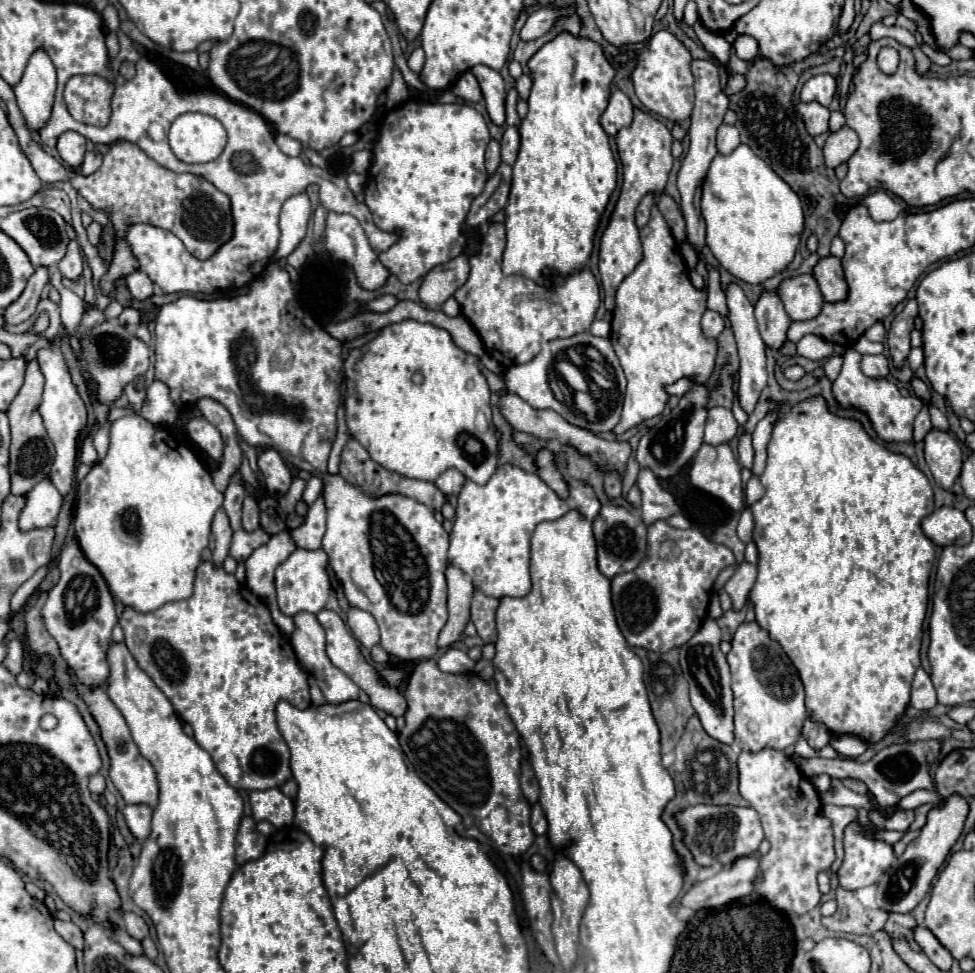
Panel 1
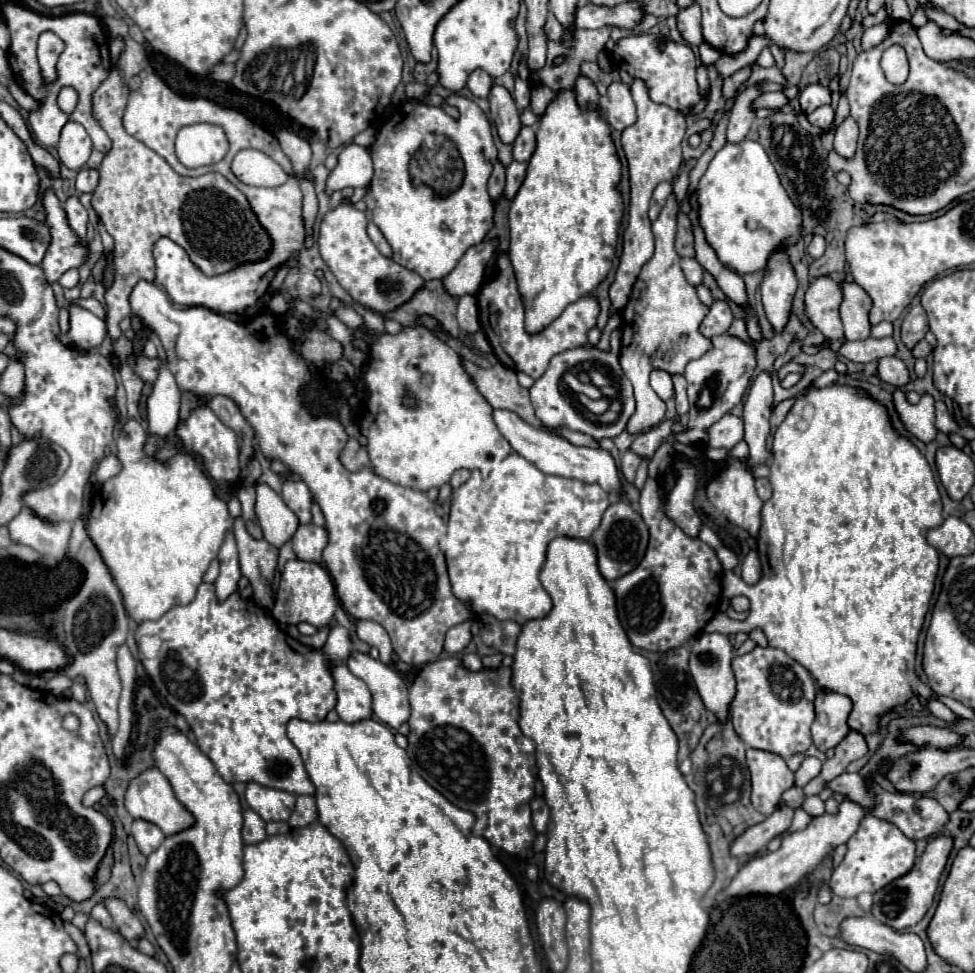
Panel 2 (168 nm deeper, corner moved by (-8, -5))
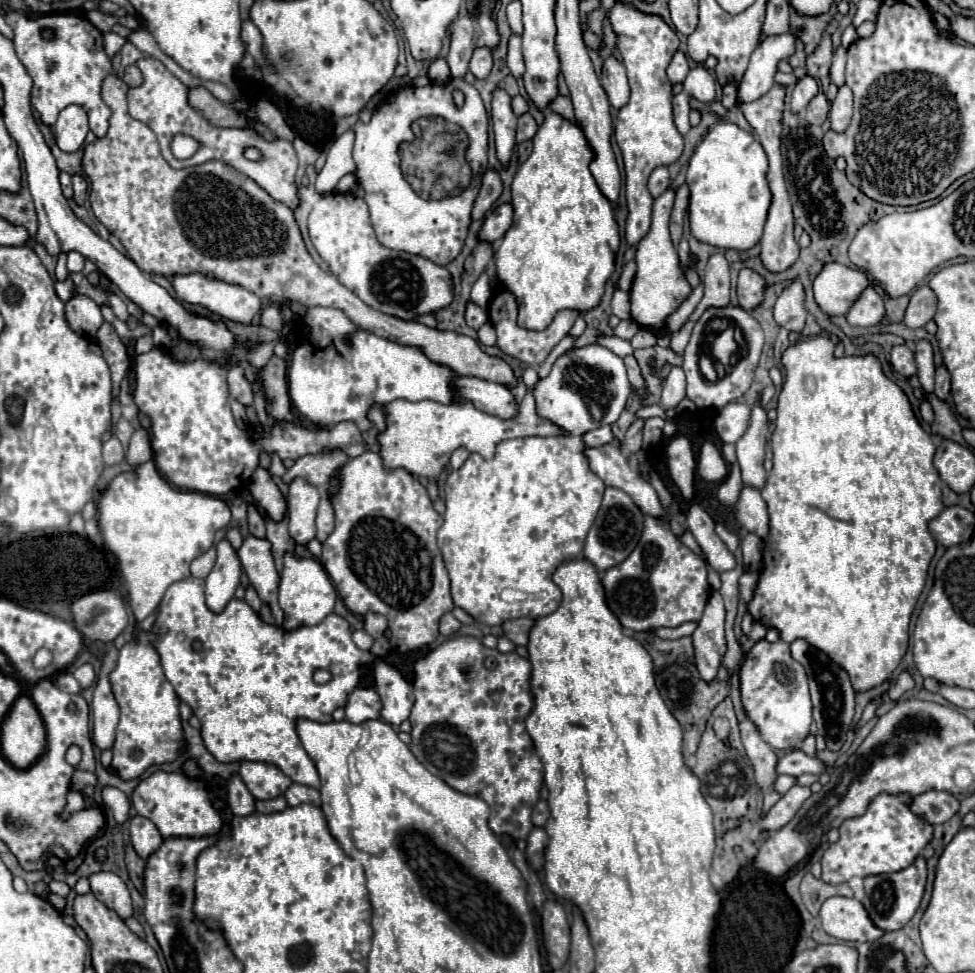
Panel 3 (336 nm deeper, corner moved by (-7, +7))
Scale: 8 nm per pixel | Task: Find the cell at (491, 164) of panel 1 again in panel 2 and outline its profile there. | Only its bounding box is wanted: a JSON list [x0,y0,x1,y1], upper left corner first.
[489,163,505,203]

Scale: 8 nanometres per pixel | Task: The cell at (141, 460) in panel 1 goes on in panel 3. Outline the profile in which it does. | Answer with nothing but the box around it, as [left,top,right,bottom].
[98,461,230,623]

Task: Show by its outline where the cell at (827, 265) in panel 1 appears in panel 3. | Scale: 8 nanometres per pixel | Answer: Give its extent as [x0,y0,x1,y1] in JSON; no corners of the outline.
[846,287,884,327]

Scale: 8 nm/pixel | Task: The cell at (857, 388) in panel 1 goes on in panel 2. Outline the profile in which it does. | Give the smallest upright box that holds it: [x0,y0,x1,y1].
[893,391,937,443]

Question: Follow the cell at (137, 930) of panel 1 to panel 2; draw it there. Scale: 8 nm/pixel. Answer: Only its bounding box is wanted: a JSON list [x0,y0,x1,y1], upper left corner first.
[105,897,143,943]

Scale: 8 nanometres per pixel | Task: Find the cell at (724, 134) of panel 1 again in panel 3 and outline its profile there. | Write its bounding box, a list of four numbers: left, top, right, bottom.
[736,33,794,103]

